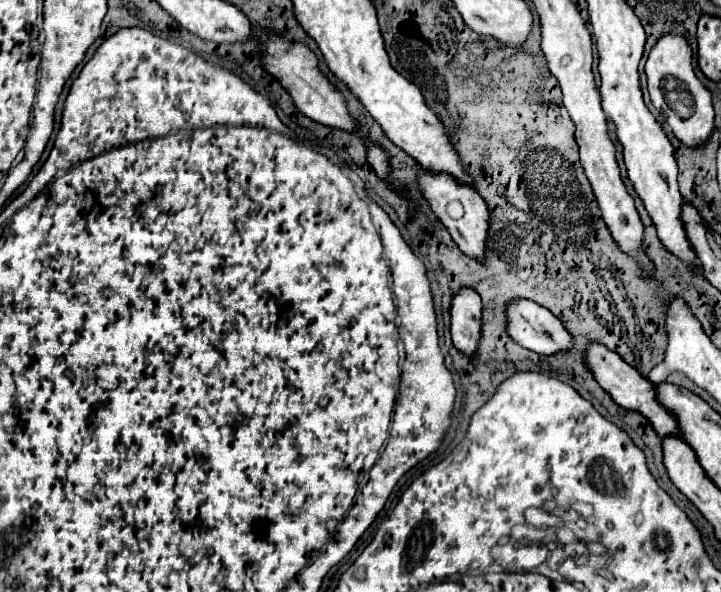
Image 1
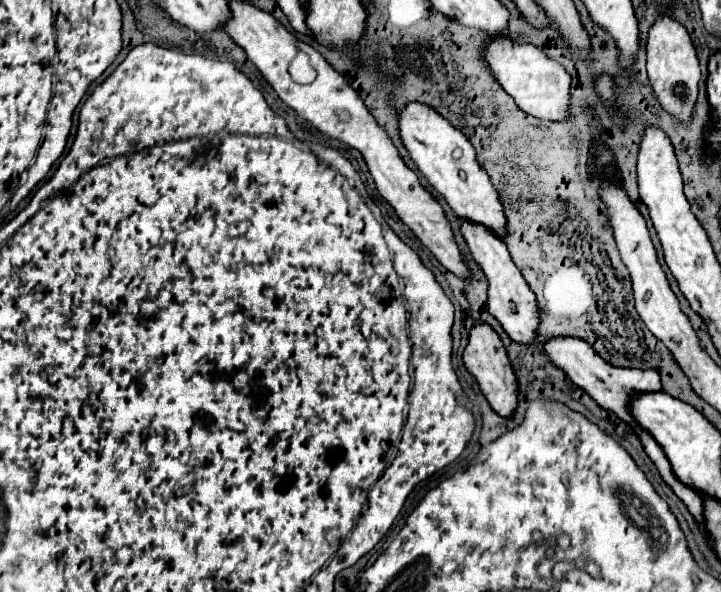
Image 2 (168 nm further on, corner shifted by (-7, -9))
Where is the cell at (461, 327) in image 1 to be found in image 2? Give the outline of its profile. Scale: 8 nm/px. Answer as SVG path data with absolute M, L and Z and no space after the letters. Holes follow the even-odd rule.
M475 324L471 328L469 344L463 354L463 364L465 368L477 378L479 388L491 408L501 416L501 418L513 418L517 410L517 376L513 372L513 366L509 364L507 352L503 348L503 342L499 340L497 332L489 324Z

